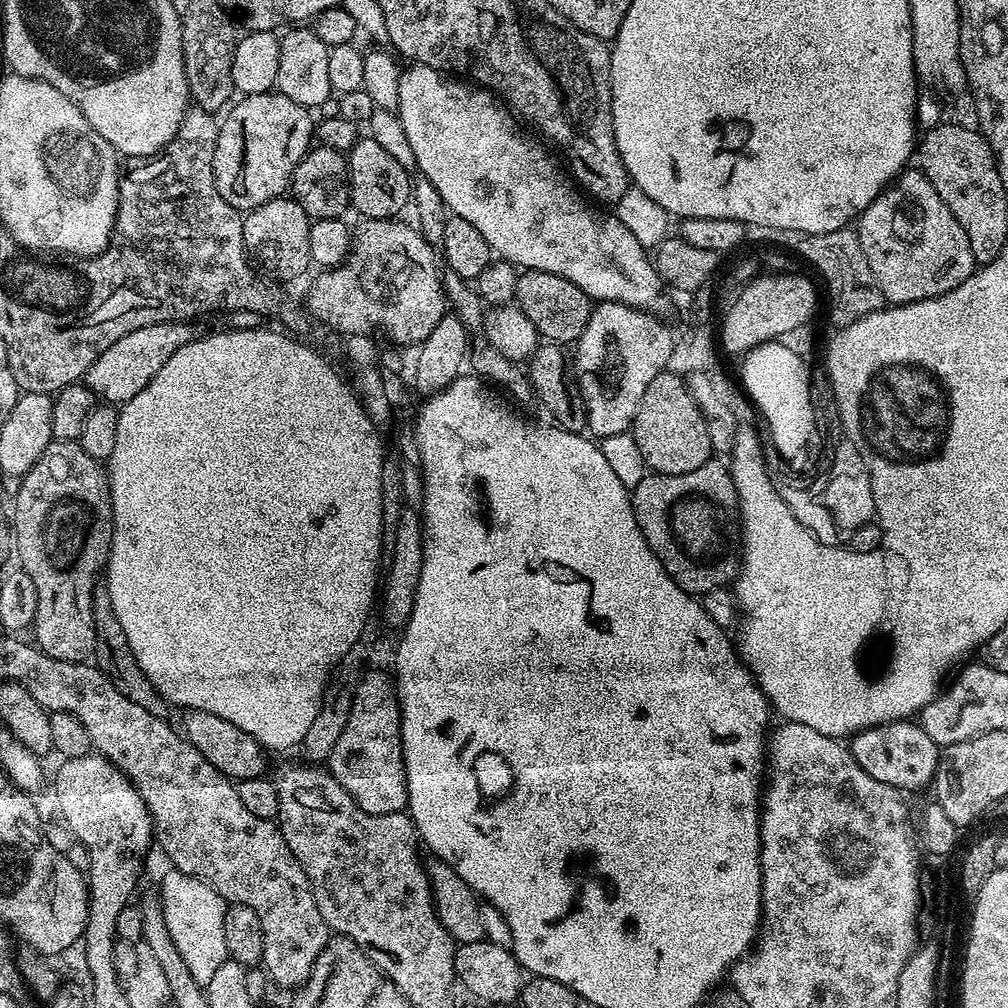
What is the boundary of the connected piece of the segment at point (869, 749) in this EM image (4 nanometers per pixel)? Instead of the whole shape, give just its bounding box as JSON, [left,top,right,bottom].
[850,719,942,794]

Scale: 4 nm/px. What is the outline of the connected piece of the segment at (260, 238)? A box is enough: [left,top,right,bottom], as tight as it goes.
[244,195,313,281]

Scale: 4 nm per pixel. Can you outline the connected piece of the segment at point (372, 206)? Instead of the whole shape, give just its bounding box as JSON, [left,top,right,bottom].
[346,138,412,220]

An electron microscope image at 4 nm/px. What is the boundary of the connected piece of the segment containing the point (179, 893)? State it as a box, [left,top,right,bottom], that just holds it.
[160,868,228,988]

